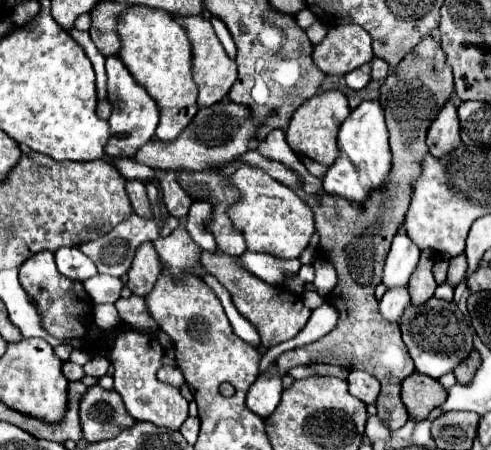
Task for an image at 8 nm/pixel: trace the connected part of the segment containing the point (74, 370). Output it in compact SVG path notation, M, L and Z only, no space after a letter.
M66 361L64 363L64 375L66 375L68 381L80 381L84 377L84 369L80 365L76 365L76 363Z

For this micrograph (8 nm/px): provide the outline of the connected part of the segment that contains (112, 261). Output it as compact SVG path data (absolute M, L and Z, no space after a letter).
M130 213L120 225L116 225L110 233L94 239L94 241L88 241L88 243L82 243L80 245L80 251L86 253L98 267L98 273L106 273L106 275L112 275L112 277L122 277L126 275L126 271L130 269L130 263L134 259L134 253L136 253L136 247L144 241L154 241L154 239L160 239L160 223L156 219L156 215L152 213L150 217L140 217L138 213Z

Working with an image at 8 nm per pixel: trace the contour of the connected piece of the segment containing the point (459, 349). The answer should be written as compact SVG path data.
M436 297L428 299L424 307L408 307L402 315L402 339L408 347L408 353L416 365L416 371L428 375L432 379L440 379L446 373L452 373L456 365L460 365L468 353L474 349L472 331L456 307L456 303L444 303Z

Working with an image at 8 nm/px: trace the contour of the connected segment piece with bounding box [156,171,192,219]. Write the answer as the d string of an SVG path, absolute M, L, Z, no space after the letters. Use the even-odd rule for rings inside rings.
M156 171L156 175L160 177L160 185L162 185L162 197L164 203L168 207L168 213L182 219L188 215L192 199L188 197L188 193L180 187L178 183L178 175L170 173L170 171Z

